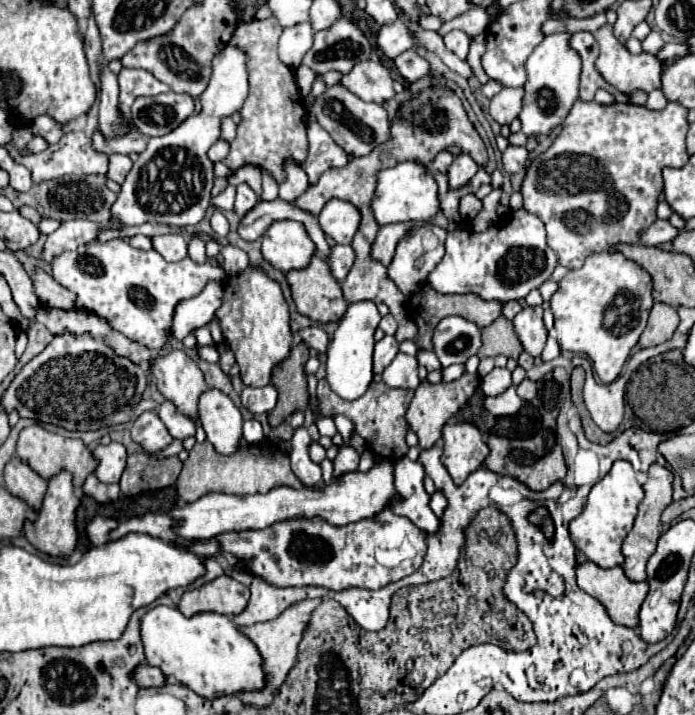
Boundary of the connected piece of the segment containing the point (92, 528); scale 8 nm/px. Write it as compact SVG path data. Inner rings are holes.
M95 517L93 521L89 521L87 525L87 535L91 539L93 545L101 547L105 543L109 543L109 533L117 527L115 519L105 519L105 517Z

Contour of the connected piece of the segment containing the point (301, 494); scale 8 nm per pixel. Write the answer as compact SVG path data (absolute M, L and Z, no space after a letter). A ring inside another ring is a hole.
M381 459L375 463L367 473L351 471L339 477L333 477L331 483L323 483L317 487L277 487L269 493L261 495L225 495L225 493L211 493L201 497L195 503L187 503L183 509L173 507L171 517L179 523L175 531L185 539L207 539L217 537L229 531L251 531L251 529L267 529L273 523L289 521L289 519L313 519L321 517L327 523L339 527L347 523L355 523L361 519L371 519L383 509L391 507L391 499L399 497L395 489L395 475L393 463Z

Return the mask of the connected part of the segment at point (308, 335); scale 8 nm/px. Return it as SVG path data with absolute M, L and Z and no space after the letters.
M321 327L301 329L301 331L299 331L299 337L301 337L301 341L303 341L307 347L315 349L317 353L327 353L327 345L331 343L331 341L329 341L329 335L327 335Z

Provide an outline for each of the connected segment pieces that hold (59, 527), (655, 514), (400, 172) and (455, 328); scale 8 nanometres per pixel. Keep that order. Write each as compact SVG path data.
M61 471L53 479L49 479L49 489L43 499L43 507L33 523L25 525L25 537L29 543L51 557L69 557L77 547L77 529L75 529L75 511L79 507L79 497L71 485L71 473Z
M653 463L653 465L649 467L649 479L647 479L647 483L643 485L643 489L645 489L645 499L643 499L641 505L639 505L639 515L635 517L633 529L629 531L629 535L627 535L625 541L623 541L623 555L625 555L623 571L625 571L625 575L627 575L631 581L645 581L645 579L647 579L645 565L647 565L649 557L655 553L655 545L657 545L657 541L659 541L659 537L661 537L661 533L663 533L659 517L661 517L663 509L671 503L671 493L673 493L671 483L673 483L673 473L671 473L669 469L661 467L659 463Z
M407 161L391 169L383 169L379 173L379 183L371 207L379 225L401 223L401 221L429 221L441 209L437 181L429 173L429 169L417 161Z
M445 317L433 333L433 353L443 367L465 363L481 347L481 327L463 317Z

